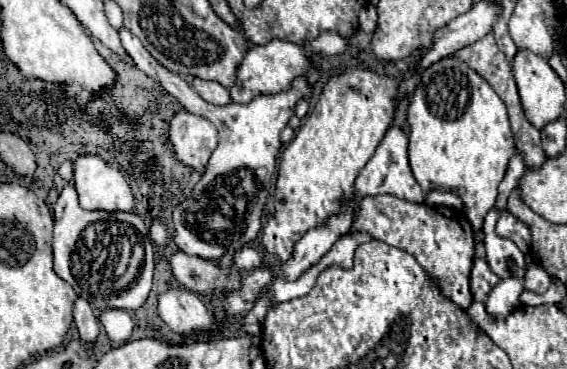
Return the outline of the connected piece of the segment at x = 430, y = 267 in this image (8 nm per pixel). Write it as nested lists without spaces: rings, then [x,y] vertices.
[[[377,195],[367,197],[361,203],[361,211],[353,223],[353,231],[367,231],[373,239],[411,253],[423,265],[423,269],[439,281],[441,291],[461,309],[467,309],[473,303],[469,291],[469,273],[475,253],[475,235],[463,211],[411,203],[397,199],[395,195]]]

